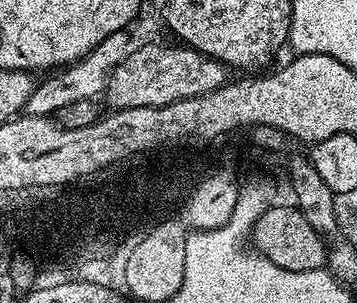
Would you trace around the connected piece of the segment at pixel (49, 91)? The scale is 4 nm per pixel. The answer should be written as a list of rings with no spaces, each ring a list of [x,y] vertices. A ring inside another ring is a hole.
[[[118,31],[115,35],[107,35],[99,47],[91,50],[86,57],[80,57],[73,64],[58,68],[36,82],[33,86],[31,99],[27,99],[24,112],[30,117],[53,117],[60,114],[62,109],[71,107],[71,103],[76,103],[79,99],[97,99],[102,96],[109,82],[109,76],[127,59],[131,52],[129,45],[130,34],[125,31]]]

